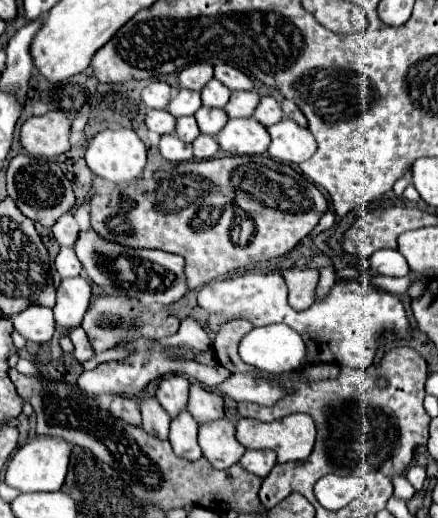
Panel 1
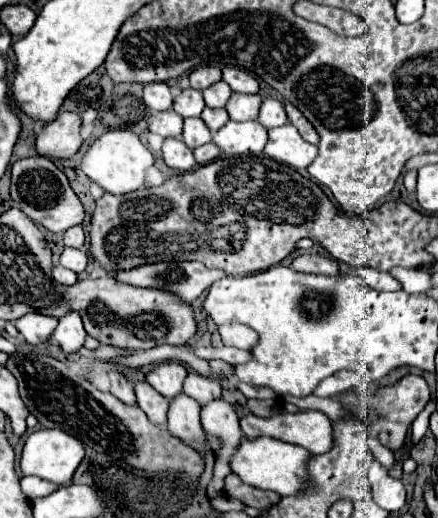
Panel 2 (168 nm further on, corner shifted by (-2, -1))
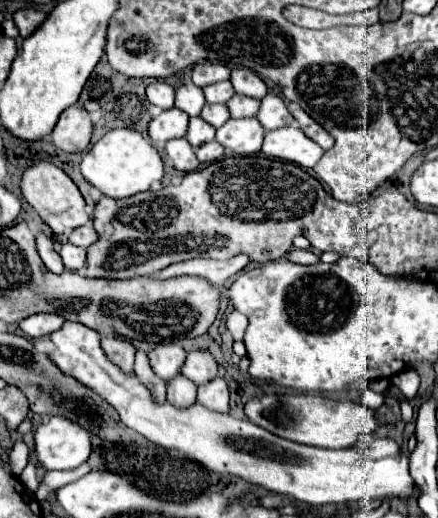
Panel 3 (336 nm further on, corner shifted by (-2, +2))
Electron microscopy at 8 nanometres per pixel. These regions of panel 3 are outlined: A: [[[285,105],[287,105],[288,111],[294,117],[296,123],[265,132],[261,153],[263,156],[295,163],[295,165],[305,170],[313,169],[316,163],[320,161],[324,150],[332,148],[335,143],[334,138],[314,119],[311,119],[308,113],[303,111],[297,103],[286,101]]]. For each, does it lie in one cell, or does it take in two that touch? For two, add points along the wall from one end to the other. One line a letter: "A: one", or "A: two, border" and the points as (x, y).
A: two, border (296, 123), (309, 137), (323, 150)

